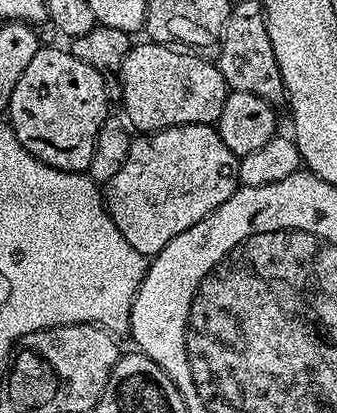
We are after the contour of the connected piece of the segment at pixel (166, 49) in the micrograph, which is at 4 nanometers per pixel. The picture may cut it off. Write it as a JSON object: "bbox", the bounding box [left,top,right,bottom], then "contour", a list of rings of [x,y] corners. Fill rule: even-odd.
{"bbox":[120,42,228,133],"contour":[[[135,42],[124,57],[120,76],[122,107],[130,118],[129,126],[138,133],[153,133],[185,123],[217,124],[228,94],[217,66],[198,53],[187,53],[165,43],[141,42]]]}

